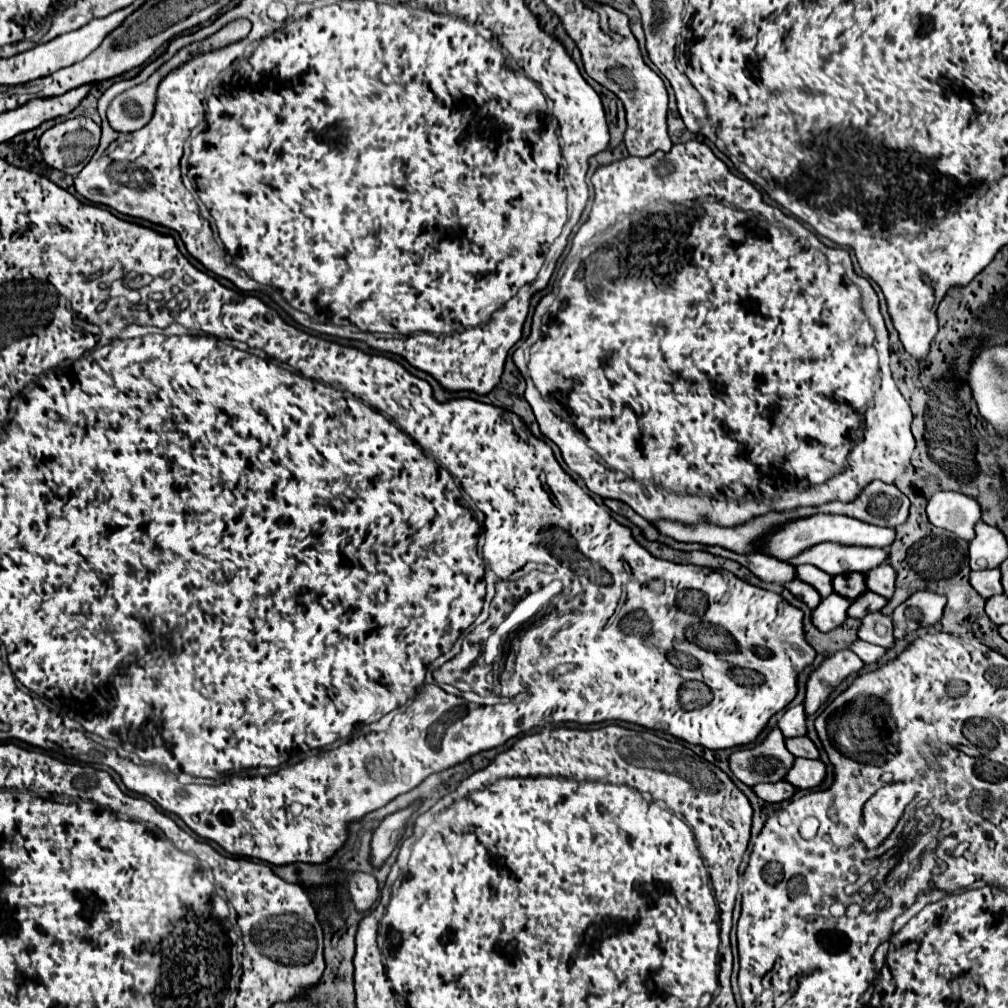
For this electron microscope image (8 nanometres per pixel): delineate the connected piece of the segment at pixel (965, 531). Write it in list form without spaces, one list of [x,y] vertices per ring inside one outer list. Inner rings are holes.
[[[935,492],[927,504],[927,516],[933,526],[971,540],[975,536],[973,528],[981,520],[981,508],[975,498],[961,492]]]

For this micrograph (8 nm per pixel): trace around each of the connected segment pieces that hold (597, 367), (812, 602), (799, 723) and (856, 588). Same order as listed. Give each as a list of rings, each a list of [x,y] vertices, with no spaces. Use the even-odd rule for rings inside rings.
[[[695,140],[685,142],[685,144],[675,144],[675,146],[671,148],[669,154],[655,152],[653,156],[647,156],[647,158],[633,158],[633,156],[629,156],[629,158],[623,158],[623,160],[613,162],[613,164],[609,164],[609,166],[601,166],[601,168],[597,168],[597,172],[591,176],[591,182],[593,182],[593,188],[595,188],[593,210],[591,210],[591,214],[589,214],[589,220],[587,220],[587,222],[579,228],[579,232],[575,234],[575,238],[573,238],[573,248],[579,248],[579,244],[587,244],[587,240],[591,240],[591,236],[595,236],[595,238],[589,242],[589,246],[585,246],[585,248],[573,258],[571,264],[565,266],[565,272],[563,272],[563,276],[561,276],[561,280],[559,280],[559,294],[557,294],[557,304],[559,304],[559,308],[557,308],[557,310],[551,310],[551,304],[555,304],[555,294],[553,294],[553,292],[551,292],[549,296],[545,296],[545,298],[539,302],[539,306],[535,308],[533,315],[531,333],[522,345],[524,352],[528,352],[539,339],[539,342],[531,348],[531,362],[529,362],[529,376],[531,376],[531,378],[525,378],[526,390],[523,396],[525,400],[531,404],[533,412],[535,412],[535,418],[537,418],[537,424],[539,424],[541,434],[543,434],[547,440],[551,440],[551,442],[555,442],[555,444],[559,446],[565,464],[567,464],[575,474],[581,476],[581,480],[587,484],[587,488],[589,488],[591,492],[599,494],[601,498],[615,498],[615,500],[625,502],[627,506],[631,506],[639,516],[643,516],[643,518],[649,520],[649,522],[669,518],[669,520],[675,520],[675,522],[681,522],[681,524],[695,524],[695,522],[699,522],[701,518],[707,518],[707,520],[711,520],[711,522],[715,522],[715,524],[721,524],[721,526],[737,526],[737,524],[741,524],[741,522],[747,522],[747,520],[753,518],[753,516],[767,514],[769,510],[791,510],[791,508],[795,508],[795,506],[817,506],[817,504],[825,504],[825,502],[833,502],[833,500],[851,502],[851,500],[855,500],[855,498],[859,496],[859,492],[863,490],[863,486],[867,486],[869,482],[873,482],[873,480],[883,480],[883,482],[887,482],[887,484],[893,484],[895,478],[897,478],[901,472],[905,472],[905,468],[909,466],[911,452],[913,452],[913,448],[915,448],[915,440],[913,440],[913,434],[911,434],[911,410],[909,410],[909,404],[905,402],[905,398],[901,396],[901,392],[897,390],[897,386],[895,386],[895,381],[892,377],[889,366],[889,333],[887,328],[885,328],[883,316],[881,316],[881,312],[879,312],[877,294],[875,294],[875,290],[871,288],[871,284],[869,284],[865,278],[861,278],[861,276],[857,276],[857,274],[853,272],[853,264],[851,264],[850,255],[847,254],[843,248],[832,248],[824,245],[816,234],[811,234],[807,228],[803,228],[795,218],[785,216],[779,208],[773,208],[773,206],[765,204],[763,198],[761,198],[761,192],[759,192],[749,180],[739,178],[739,176],[735,176],[733,172],[729,172],[729,168],[711,152],[711,148],[709,148],[707,144],[701,144],[701,142],[695,142]],[[659,200],[663,200],[663,202],[683,202],[683,204],[651,204],[651,202],[659,202]]]
[[[791,580],[791,582],[787,582],[787,584],[783,584],[789,592],[793,592],[799,600],[803,600],[811,610],[813,608],[817,608],[817,604],[821,602],[821,596],[815,592],[815,588],[811,588],[809,584],[805,584],[805,582],[801,582],[801,580]]]
[[[793,706],[789,708],[781,720],[779,720],[779,730],[783,732],[785,738],[793,738],[793,736],[805,736],[807,728],[805,728],[805,712],[803,706]]]
[[[847,572],[843,576],[833,576],[833,590],[849,600],[855,600],[857,596],[861,596],[867,590],[867,586],[865,586],[863,574]]]

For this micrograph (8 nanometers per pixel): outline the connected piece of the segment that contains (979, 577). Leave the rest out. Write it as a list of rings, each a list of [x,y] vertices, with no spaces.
[[[979,570],[979,572],[971,572],[969,582],[979,592],[979,596],[983,596],[985,600],[991,598],[991,596],[995,596],[995,594],[1003,594],[1001,572],[999,570]]]

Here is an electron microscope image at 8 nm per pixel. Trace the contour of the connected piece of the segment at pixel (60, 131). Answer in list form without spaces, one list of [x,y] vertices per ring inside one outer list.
[[[79,116],[59,122],[47,130],[39,140],[39,148],[51,168],[77,176],[95,154],[99,138],[99,124],[95,124],[91,118]]]

